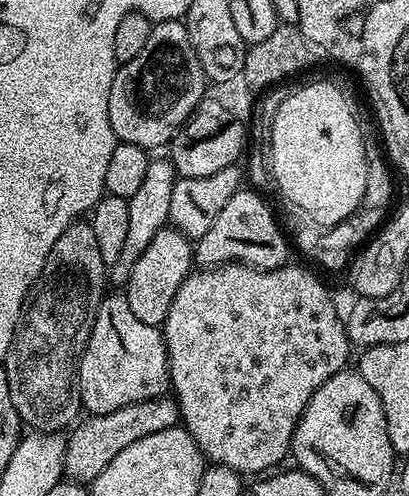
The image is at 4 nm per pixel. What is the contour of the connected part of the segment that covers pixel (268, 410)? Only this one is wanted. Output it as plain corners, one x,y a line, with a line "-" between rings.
234,262
220,266
205,266
200,270
190,271
189,277
183,282
183,286
179,286
171,302
171,310
167,310
163,335
169,359
171,392
177,401
177,407
181,410
180,423
193,435
199,450
209,464
222,464
242,474
268,473
277,468
276,464
284,456
290,455
293,435
307,402
311,402
315,390
319,390
319,386
323,386
327,378
331,378
348,365
345,363
348,362
349,351
351,351
349,335
345,332
345,321
340,315
337,317
337,308
333,305
328,290
307,269
296,268
293,262
286,263
284,268
251,268
247,264

